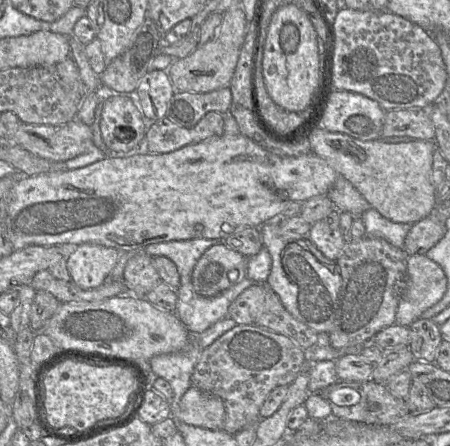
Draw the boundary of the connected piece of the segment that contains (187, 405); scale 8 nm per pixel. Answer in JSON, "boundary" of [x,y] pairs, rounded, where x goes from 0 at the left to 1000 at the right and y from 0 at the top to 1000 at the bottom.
{"boundary":[[[424,865],[400,895],[384,935],[427,955],[493,964],[500,930],[500,908],[487,890]]]}

